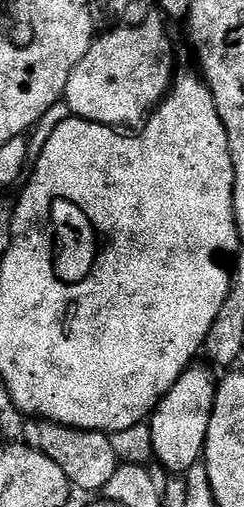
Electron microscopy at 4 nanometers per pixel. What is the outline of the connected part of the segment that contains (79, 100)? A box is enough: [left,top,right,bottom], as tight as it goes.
[64,23,175,128]

